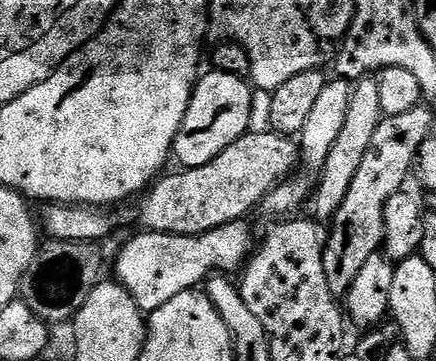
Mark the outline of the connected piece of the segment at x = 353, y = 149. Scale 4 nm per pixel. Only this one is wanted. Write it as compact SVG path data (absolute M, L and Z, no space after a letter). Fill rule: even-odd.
M367 77L357 80L350 93L344 126L340 129L321 171L316 175L316 186L312 191L312 203L314 199L312 215L315 220L329 221L333 219L336 209L340 209L344 196L348 194L348 185L352 185L352 180L355 179L356 172L363 161L364 153L372 142L372 136L376 134L376 125L380 125L383 117L377 78Z

